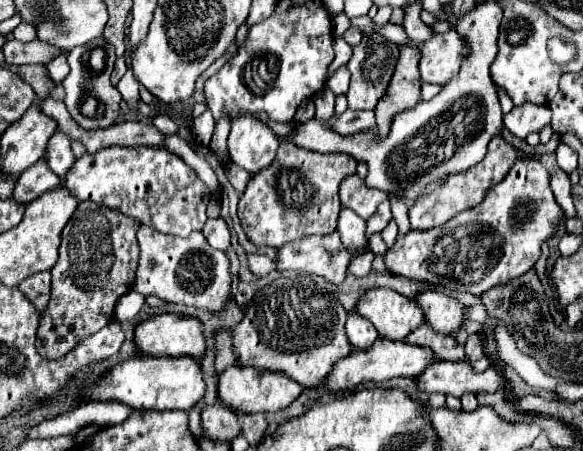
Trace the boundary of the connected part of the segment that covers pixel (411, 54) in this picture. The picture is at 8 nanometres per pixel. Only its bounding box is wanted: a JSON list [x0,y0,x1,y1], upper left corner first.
[376,45,420,135]

